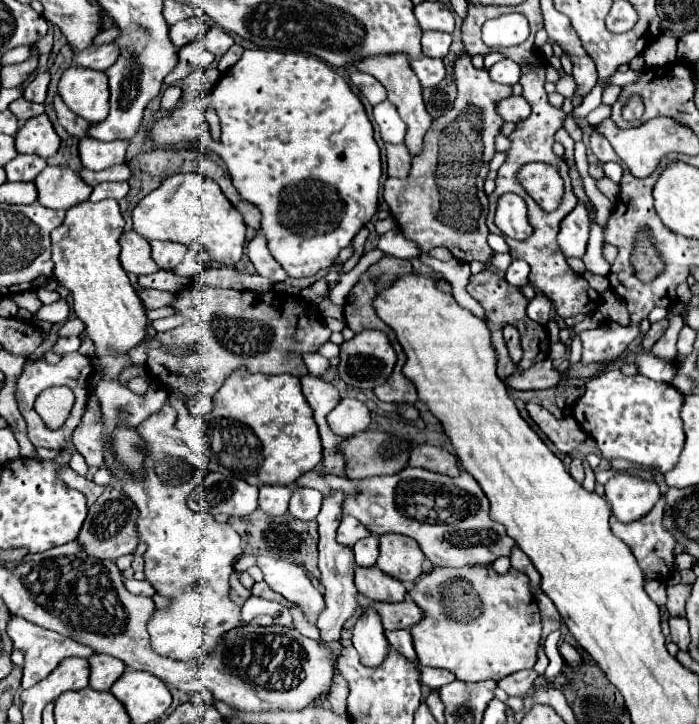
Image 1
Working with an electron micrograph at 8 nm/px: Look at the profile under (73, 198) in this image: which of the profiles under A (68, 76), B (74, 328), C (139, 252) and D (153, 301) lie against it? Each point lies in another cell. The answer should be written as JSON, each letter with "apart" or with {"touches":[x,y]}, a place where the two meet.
{"A":"apart","B":"apart","C":"apart","D":"apart"}

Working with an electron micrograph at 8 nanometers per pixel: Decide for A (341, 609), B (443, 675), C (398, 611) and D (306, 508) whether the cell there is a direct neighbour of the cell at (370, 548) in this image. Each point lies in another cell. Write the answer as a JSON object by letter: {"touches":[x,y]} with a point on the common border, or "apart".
{"A":{"touches":[354,556]},"B":"apart","C":"apart","D":"apart"}

